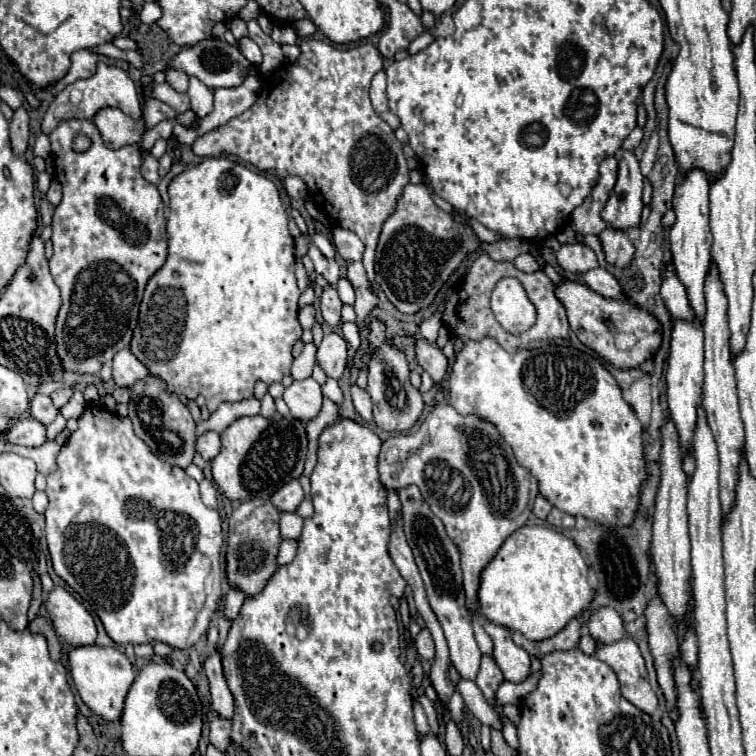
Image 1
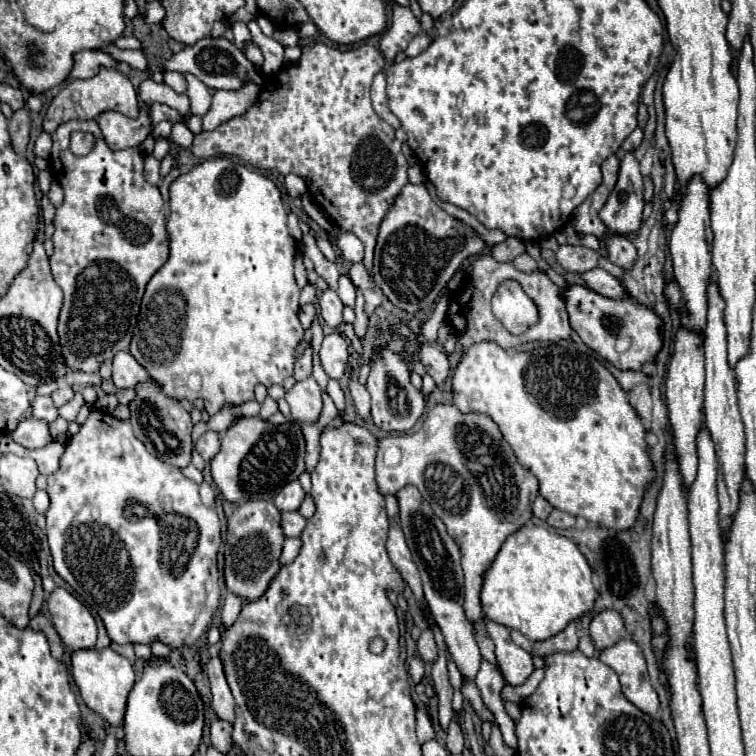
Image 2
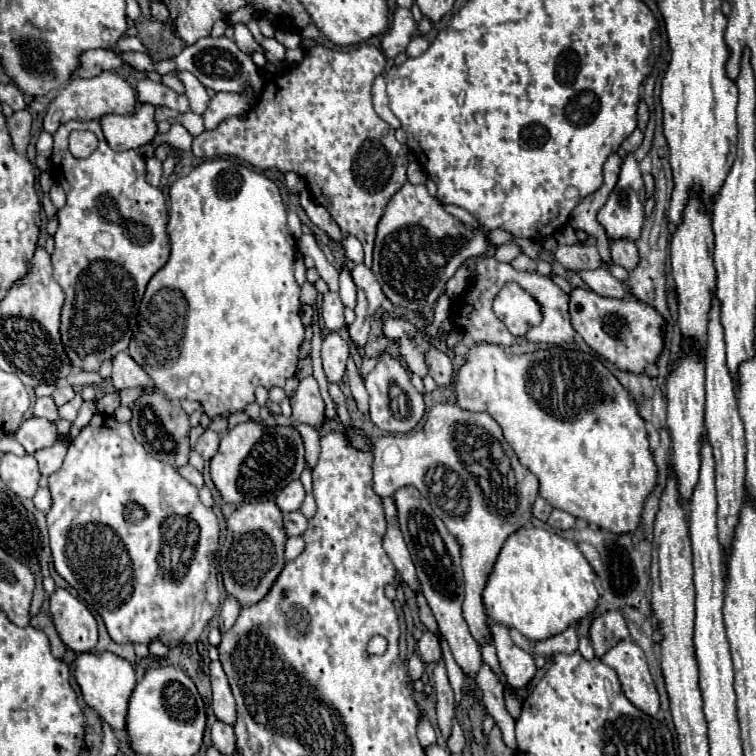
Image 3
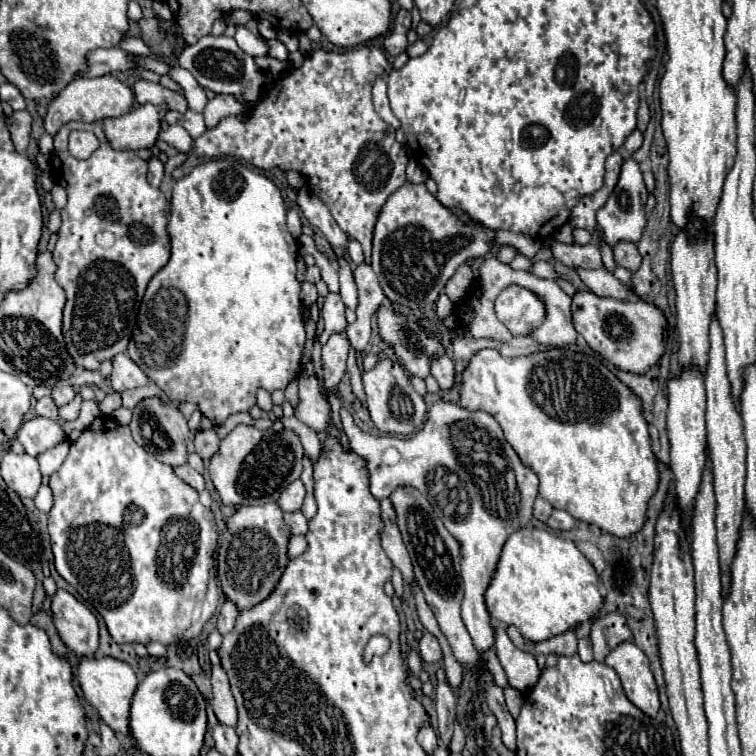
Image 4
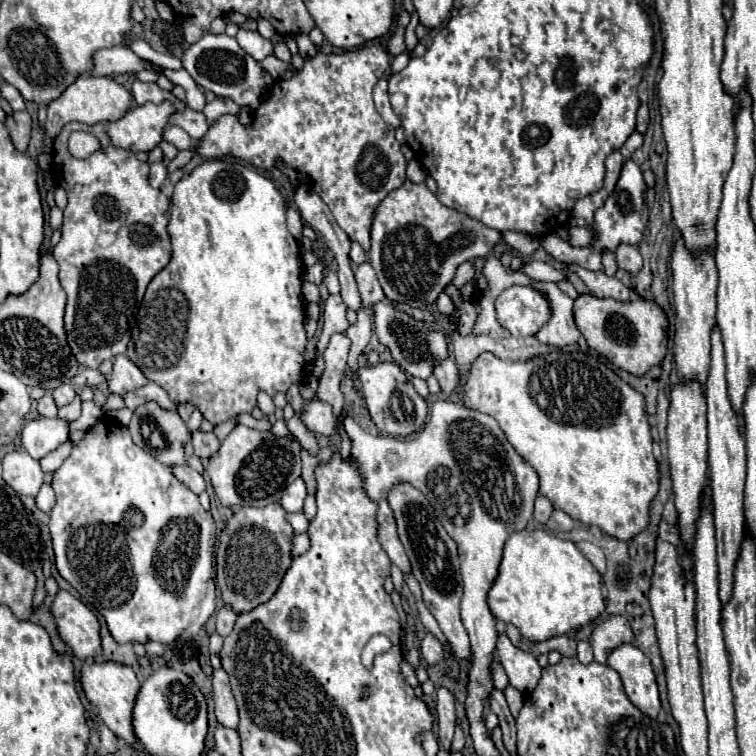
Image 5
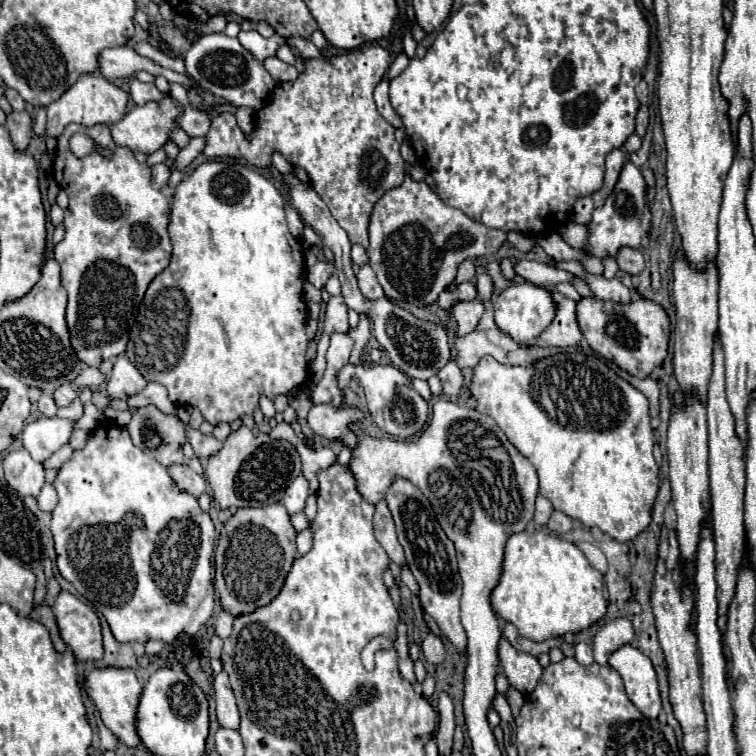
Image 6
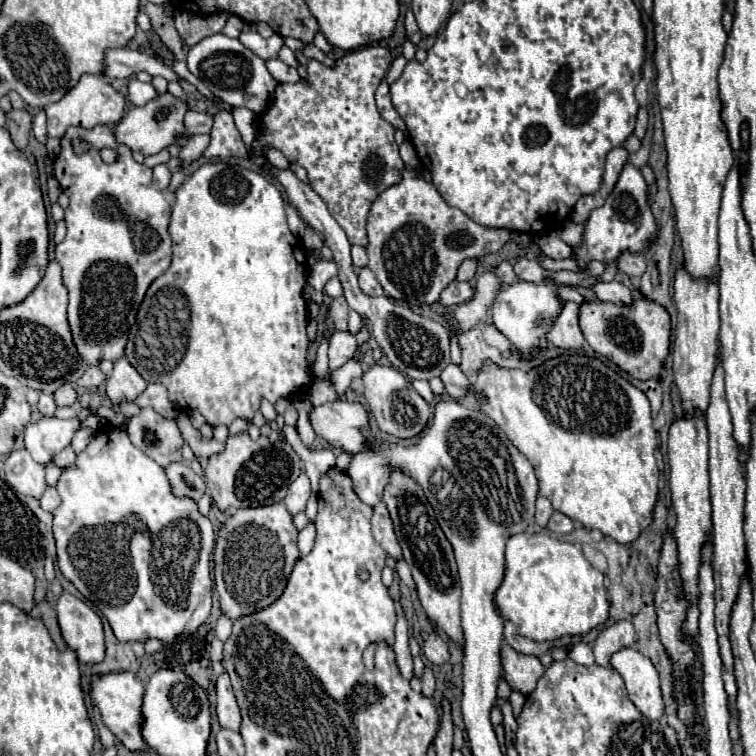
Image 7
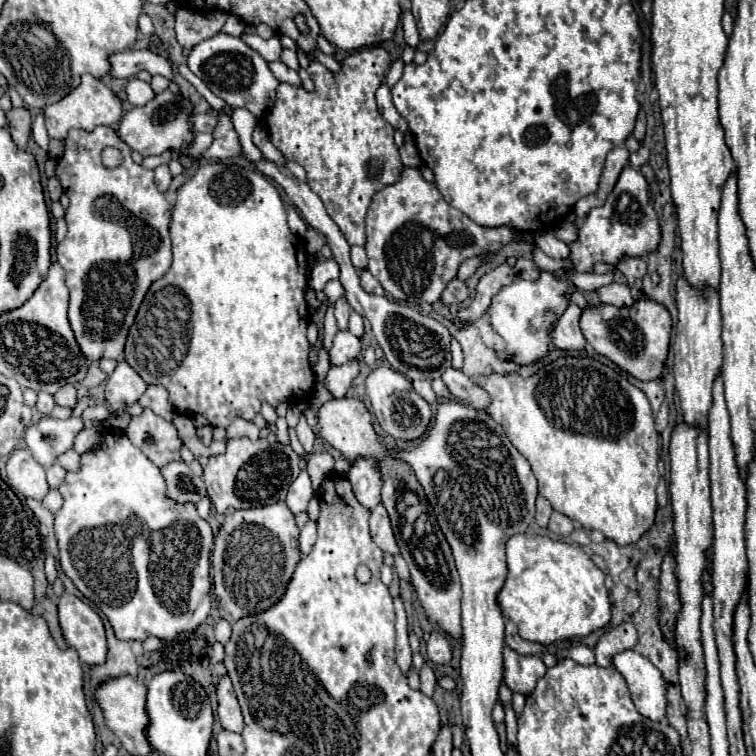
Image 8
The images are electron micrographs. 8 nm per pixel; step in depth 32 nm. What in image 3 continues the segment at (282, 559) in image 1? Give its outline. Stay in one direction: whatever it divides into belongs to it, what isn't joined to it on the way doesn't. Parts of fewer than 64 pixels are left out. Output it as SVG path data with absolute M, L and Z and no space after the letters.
M302 536L288 538L288 542L286 542L286 562L294 560L304 548L306 548L306 544L304 544L304 538Z

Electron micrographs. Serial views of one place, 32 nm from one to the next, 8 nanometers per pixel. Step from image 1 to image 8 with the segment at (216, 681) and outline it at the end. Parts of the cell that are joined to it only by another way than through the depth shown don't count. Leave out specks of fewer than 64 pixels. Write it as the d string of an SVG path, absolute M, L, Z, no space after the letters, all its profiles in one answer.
M228 676L220 678L216 692L218 692L218 716L220 716L222 728L242 734L244 718L242 718L242 710L240 710L240 704L236 700L236 694Z

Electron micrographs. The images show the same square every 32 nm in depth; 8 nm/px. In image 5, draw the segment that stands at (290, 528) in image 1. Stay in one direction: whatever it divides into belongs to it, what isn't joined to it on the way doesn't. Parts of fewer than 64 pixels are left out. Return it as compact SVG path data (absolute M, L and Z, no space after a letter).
M296 512L296 514L288 514L288 522L292 524L294 532L300 534L300 532L306 532L308 530L308 520L302 512Z

